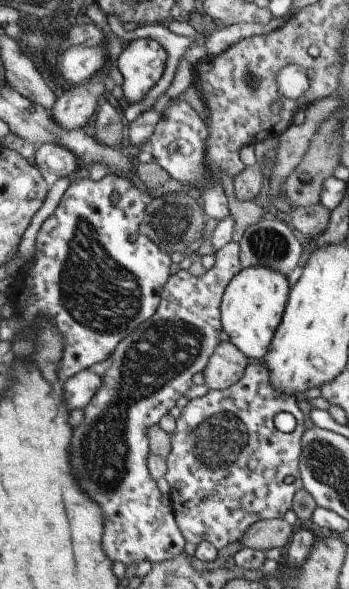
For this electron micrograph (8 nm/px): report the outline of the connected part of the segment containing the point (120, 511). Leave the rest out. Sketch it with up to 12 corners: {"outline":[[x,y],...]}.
{"outline":[[240,243],[171,276],[111,356],[73,435],[105,553],[165,562],[187,541],[149,433],[222,343]]}

